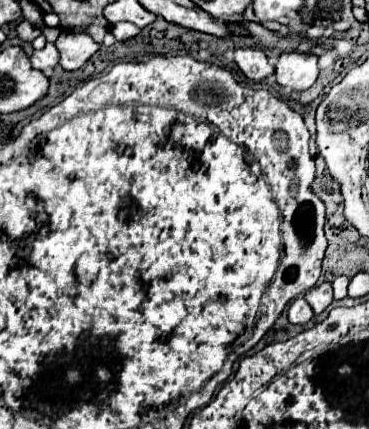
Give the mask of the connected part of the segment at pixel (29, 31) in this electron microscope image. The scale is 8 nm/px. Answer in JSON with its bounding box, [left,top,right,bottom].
[16,20,40,42]

